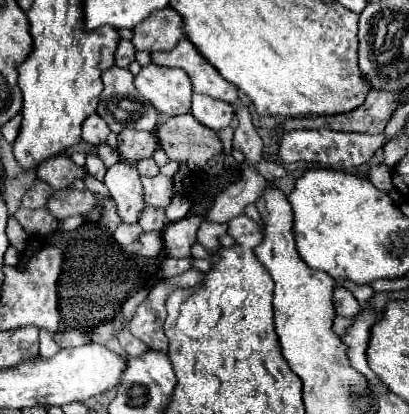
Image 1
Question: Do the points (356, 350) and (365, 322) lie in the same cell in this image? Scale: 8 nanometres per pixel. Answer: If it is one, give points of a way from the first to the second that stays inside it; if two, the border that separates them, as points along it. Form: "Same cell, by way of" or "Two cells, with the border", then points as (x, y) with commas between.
Same cell, by way of (360, 337)

